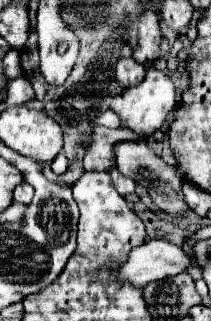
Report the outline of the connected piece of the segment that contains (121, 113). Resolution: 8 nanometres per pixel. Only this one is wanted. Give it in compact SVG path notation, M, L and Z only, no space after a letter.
M151 66L147 68L145 80L137 86L123 90L121 96L111 100L109 108L121 118L121 128L129 128L131 132L135 132L137 140L143 140L143 138L151 138L163 126L167 114L175 108L175 104L177 104L177 98L175 98L175 86L171 78L165 72Z

